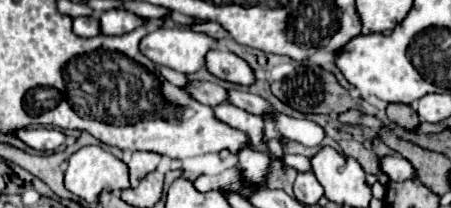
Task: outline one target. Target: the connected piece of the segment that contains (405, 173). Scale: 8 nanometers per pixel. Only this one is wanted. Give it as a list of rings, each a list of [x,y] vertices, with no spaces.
[[[386,155],[378,159],[378,169],[390,177],[390,181],[414,179],[414,167],[400,155]]]

